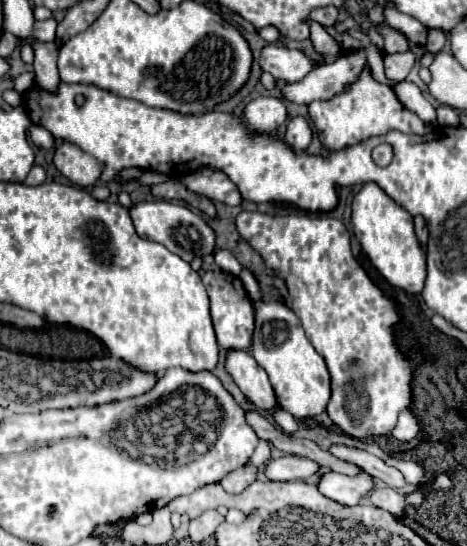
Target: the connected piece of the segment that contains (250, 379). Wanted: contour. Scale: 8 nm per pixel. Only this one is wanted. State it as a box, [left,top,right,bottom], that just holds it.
[225,350,277,412]

